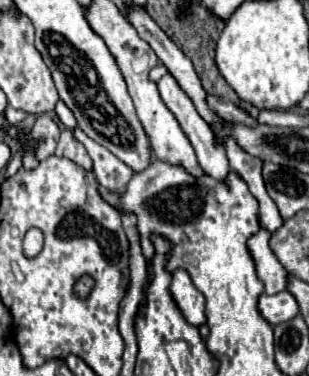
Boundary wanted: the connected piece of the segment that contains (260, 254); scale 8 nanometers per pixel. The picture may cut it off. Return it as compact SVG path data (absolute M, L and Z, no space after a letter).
M260 226L260 230L248 238L246 248L250 250L250 256L256 264L256 272L264 284L264 292L276 294L276 292L286 290L288 272L284 272L284 266L272 254L272 250L268 246L268 238L270 238L270 232Z

